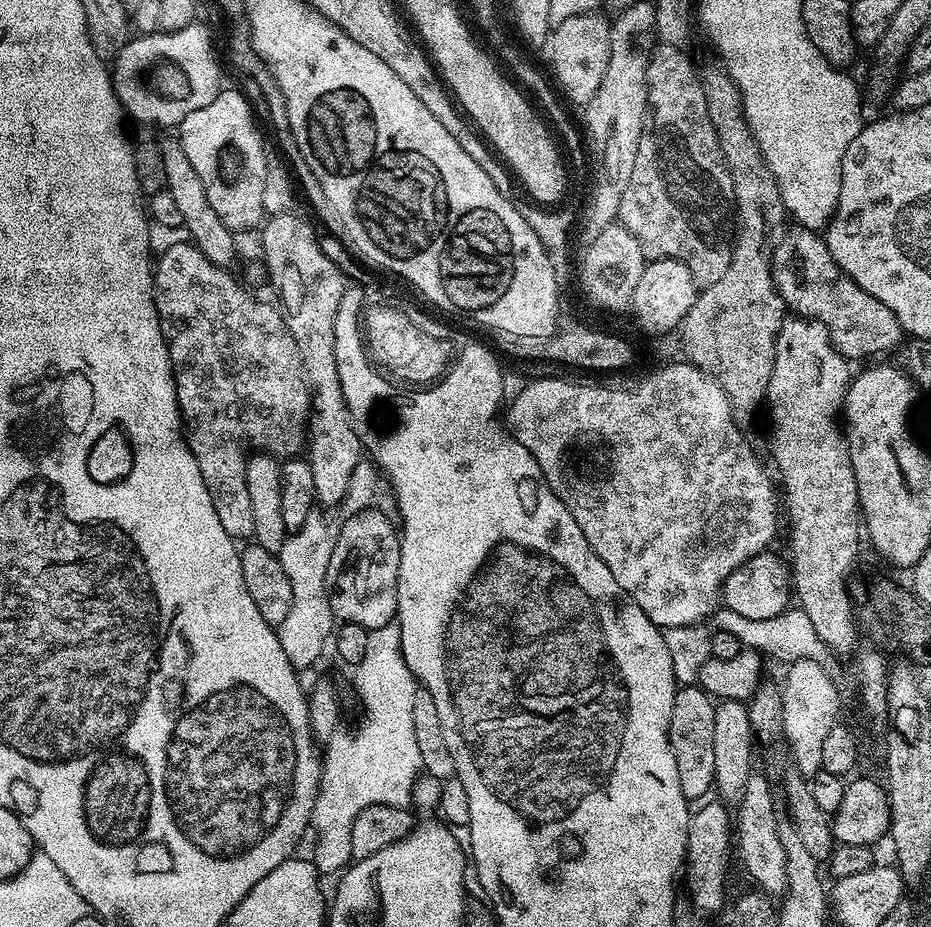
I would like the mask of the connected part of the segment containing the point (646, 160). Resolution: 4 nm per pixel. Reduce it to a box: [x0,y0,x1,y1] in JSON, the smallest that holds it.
[618,42,738,289]

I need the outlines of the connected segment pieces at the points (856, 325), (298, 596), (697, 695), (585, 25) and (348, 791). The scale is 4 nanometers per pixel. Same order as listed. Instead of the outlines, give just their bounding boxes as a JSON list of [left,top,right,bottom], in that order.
[[771,227,906,362],[277,510,339,672],[668,687,716,802],[546,11,610,106],[310,623,421,873]]

